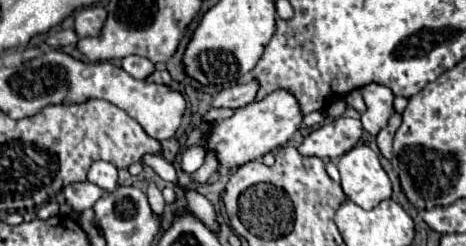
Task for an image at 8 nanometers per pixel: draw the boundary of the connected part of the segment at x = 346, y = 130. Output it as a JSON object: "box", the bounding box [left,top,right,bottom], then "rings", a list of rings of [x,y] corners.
{"box":[298,118,362,158],"rings":[[[336,118],[318,130],[312,130],[310,136],[298,146],[298,152],[304,156],[318,158],[338,158],[352,150],[362,138],[362,122],[356,118]]]}

